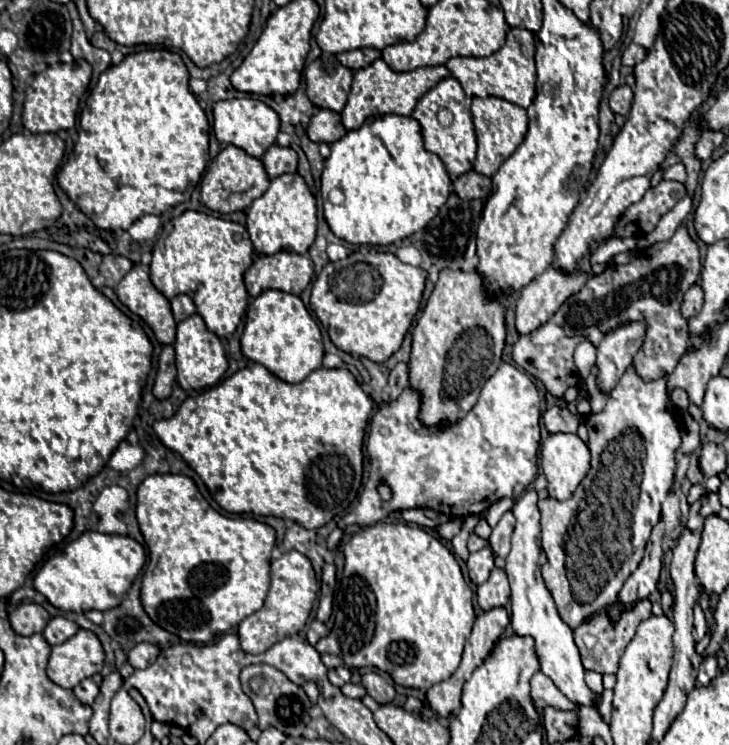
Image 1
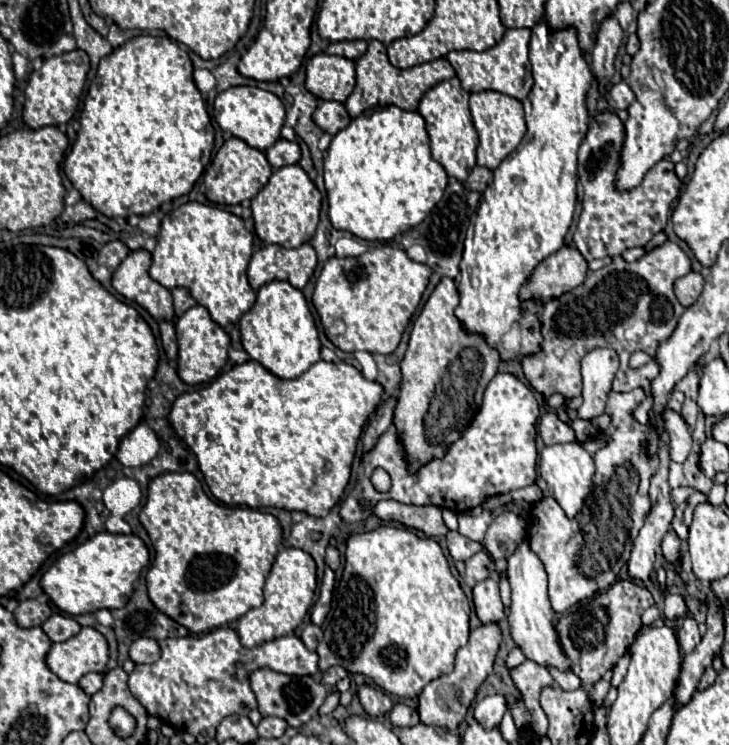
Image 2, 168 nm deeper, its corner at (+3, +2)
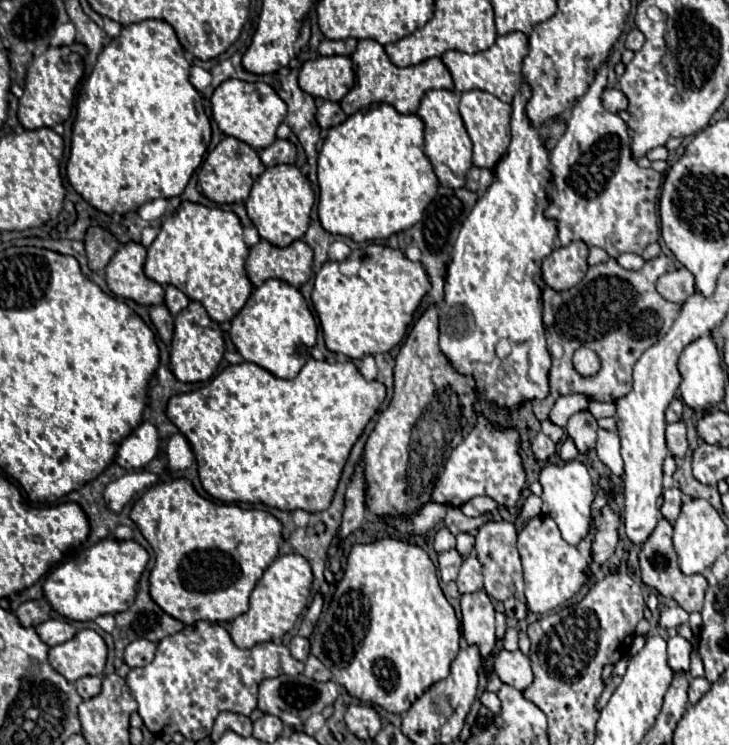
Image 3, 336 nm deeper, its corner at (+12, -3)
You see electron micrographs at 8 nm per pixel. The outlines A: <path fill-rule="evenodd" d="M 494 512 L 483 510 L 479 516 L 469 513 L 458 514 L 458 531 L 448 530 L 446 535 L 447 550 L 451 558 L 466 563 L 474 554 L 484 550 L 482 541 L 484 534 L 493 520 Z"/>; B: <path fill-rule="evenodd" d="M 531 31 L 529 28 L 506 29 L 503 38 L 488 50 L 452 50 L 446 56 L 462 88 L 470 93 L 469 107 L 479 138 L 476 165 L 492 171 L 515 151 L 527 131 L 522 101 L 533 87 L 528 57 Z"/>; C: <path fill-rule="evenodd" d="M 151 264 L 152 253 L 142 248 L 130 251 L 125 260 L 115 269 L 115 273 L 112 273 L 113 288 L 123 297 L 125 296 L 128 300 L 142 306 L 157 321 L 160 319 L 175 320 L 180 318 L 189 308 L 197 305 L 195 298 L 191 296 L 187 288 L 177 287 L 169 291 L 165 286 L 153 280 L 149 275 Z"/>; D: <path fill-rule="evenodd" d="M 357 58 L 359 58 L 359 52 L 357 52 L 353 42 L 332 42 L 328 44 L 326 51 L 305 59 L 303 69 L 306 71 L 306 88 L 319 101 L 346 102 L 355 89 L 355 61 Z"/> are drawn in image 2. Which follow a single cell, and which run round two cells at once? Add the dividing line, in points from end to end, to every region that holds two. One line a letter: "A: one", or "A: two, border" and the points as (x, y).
A: two, border (457, 531), (469, 537), (481, 543)
B: two, border (470, 93), (483, 89), (494, 89), (516, 97), (521, 101)
C: two, border (170, 290), (173, 305), (174, 319)
D: two, border (325, 52), (344, 55), (354, 61)

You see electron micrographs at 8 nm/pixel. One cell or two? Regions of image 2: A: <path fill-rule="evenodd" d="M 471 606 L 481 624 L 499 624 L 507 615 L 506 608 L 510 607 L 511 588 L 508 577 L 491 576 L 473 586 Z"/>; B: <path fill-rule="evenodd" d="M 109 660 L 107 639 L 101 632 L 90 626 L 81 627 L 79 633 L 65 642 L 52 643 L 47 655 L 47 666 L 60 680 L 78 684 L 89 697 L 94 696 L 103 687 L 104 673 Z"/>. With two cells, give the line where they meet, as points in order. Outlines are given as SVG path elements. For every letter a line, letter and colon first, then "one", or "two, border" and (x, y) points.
A: two, border (497, 578), (501, 603), (505, 609)
B: two, border (103, 673), (96, 671), (87, 672), (78, 683)

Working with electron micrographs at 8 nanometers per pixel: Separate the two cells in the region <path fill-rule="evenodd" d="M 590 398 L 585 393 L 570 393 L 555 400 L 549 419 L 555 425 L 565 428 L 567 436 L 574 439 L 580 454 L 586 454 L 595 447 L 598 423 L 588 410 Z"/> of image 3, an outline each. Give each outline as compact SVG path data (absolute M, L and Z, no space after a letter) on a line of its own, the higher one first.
M570 393L557 398L550 410L550 421L565 428L571 415L577 413L577 411L587 409L589 400L590 398L585 393Z
M588 408L571 415L565 427L567 436L574 439L580 454L586 454L595 447L598 429L597 417Z

